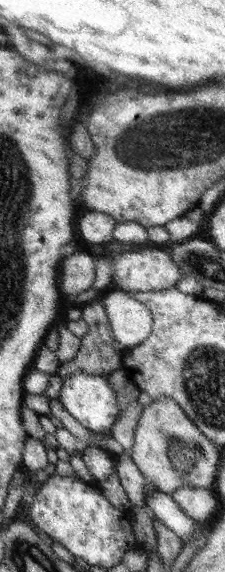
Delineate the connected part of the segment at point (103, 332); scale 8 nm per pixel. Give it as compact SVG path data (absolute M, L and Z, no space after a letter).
M104 293L99 295L96 299L93 299L93 301L87 303L87 306L83 308L82 318L87 322L89 331L87 332L87 335L81 339L81 347L73 356L73 359L66 362L60 362L56 374L62 380L65 380L68 375L77 373L78 371L108 377L112 372L123 369L122 357L127 348L113 338L114 335L111 331L105 308L103 307L103 299L105 299Z

